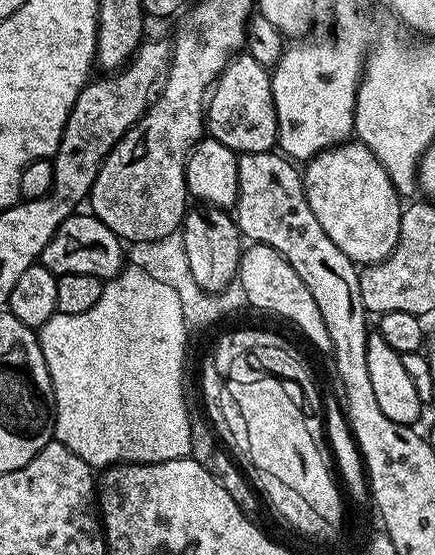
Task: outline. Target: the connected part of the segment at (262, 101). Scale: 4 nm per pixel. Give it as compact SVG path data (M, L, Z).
M238 55L226 65L207 97L207 133L208 136L214 137L219 143L231 147L234 153L238 155L243 153L267 153L277 145L277 116L275 115L275 103L273 102L273 83L270 70L266 66L255 63L255 59L248 55Z

